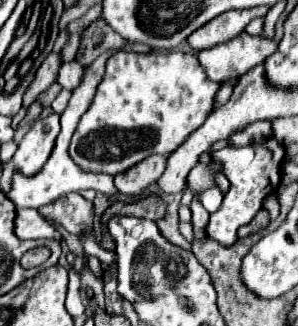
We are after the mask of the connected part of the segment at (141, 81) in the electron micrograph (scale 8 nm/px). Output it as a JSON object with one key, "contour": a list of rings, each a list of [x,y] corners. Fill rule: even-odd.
{"contour":[[[116,52],[106,62],[106,76],[102,76],[102,84],[98,84],[98,92],[94,94],[90,108],[78,122],[70,144],[70,156],[86,172],[118,176],[150,154],[170,154],[206,120],[218,86],[218,82],[210,82],[206,78],[196,54],[150,52],[142,56],[136,52]]]}

